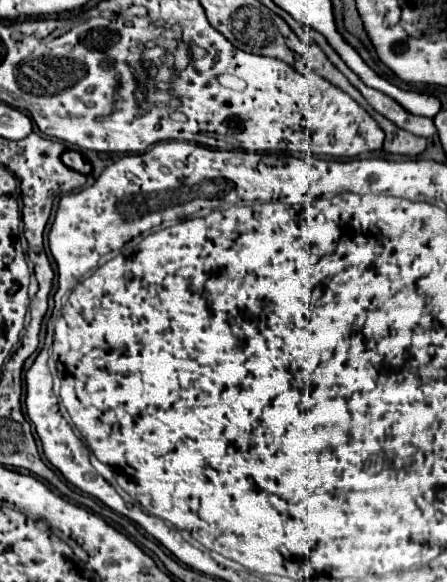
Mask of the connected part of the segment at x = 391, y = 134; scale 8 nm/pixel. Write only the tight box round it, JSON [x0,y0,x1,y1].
[354,94,426,156]

